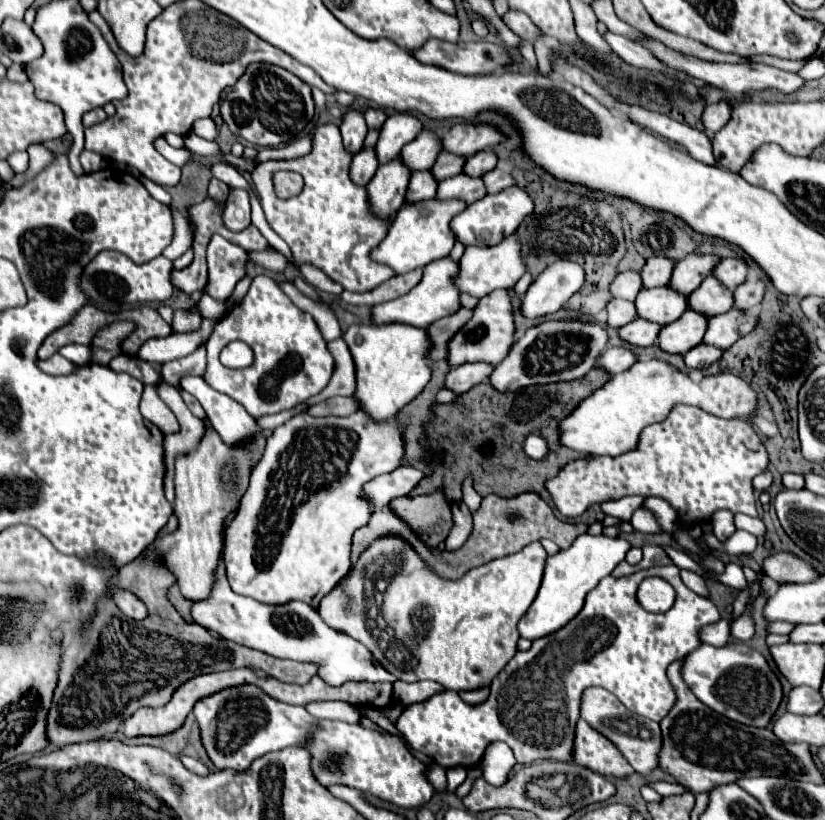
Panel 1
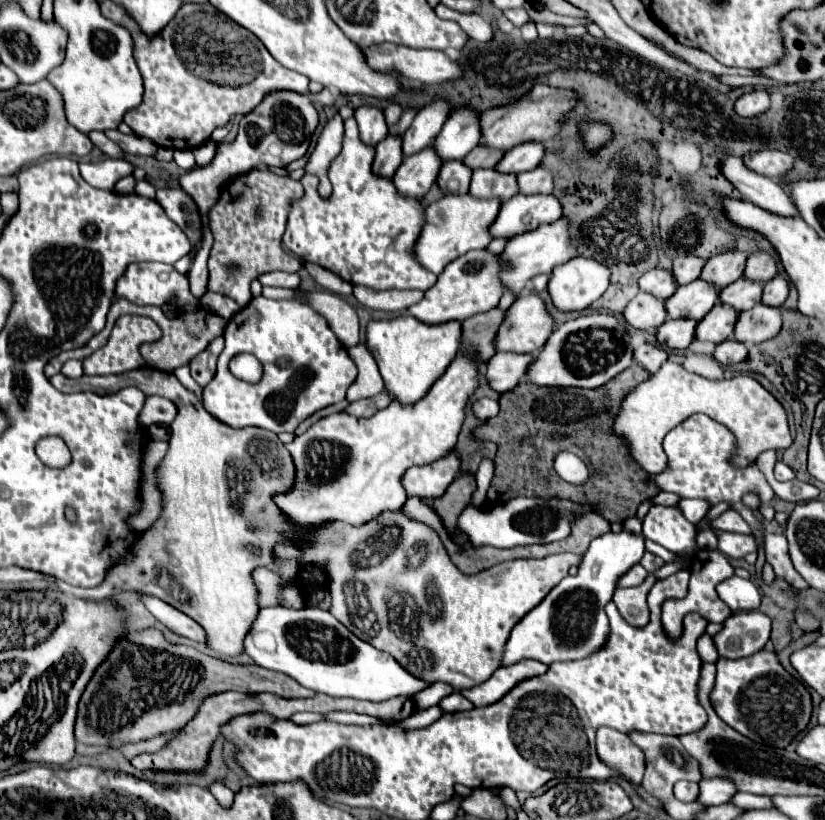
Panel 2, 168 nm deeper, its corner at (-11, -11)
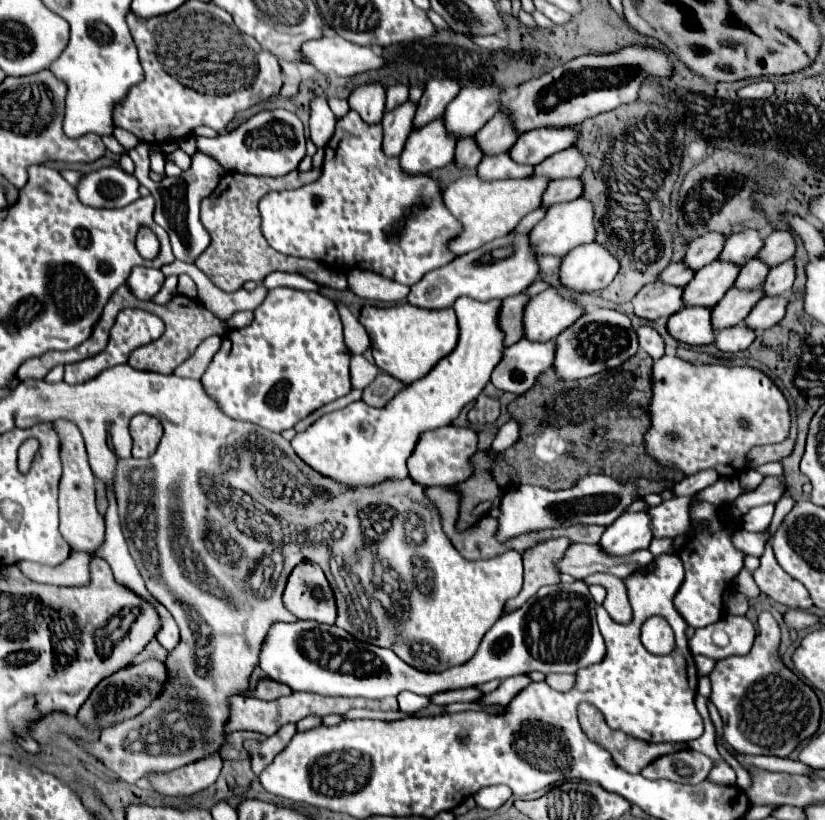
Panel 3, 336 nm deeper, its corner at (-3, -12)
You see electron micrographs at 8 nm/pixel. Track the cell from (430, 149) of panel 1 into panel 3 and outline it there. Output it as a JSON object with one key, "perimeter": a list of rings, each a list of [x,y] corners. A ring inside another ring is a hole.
{"perimeter":[[[496,84],[464,86],[446,108],[446,128],[456,138],[476,134],[498,110],[500,88],[496,88]]]}

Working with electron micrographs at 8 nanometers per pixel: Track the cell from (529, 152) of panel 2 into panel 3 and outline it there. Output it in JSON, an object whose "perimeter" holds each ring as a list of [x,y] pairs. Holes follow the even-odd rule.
{"perimeter":[[[564,126],[564,128],[536,128],[524,132],[518,144],[512,146],[510,156],[520,164],[540,164],[548,156],[566,150],[576,144],[580,138],[580,126]]]}

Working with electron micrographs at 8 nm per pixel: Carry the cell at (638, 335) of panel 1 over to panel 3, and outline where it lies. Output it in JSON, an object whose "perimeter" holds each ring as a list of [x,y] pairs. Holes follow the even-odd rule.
{"perimeter":[[[684,306],[680,312],[672,314],[668,320],[670,334],[690,346],[702,346],[714,342],[712,308],[704,306]]]}

